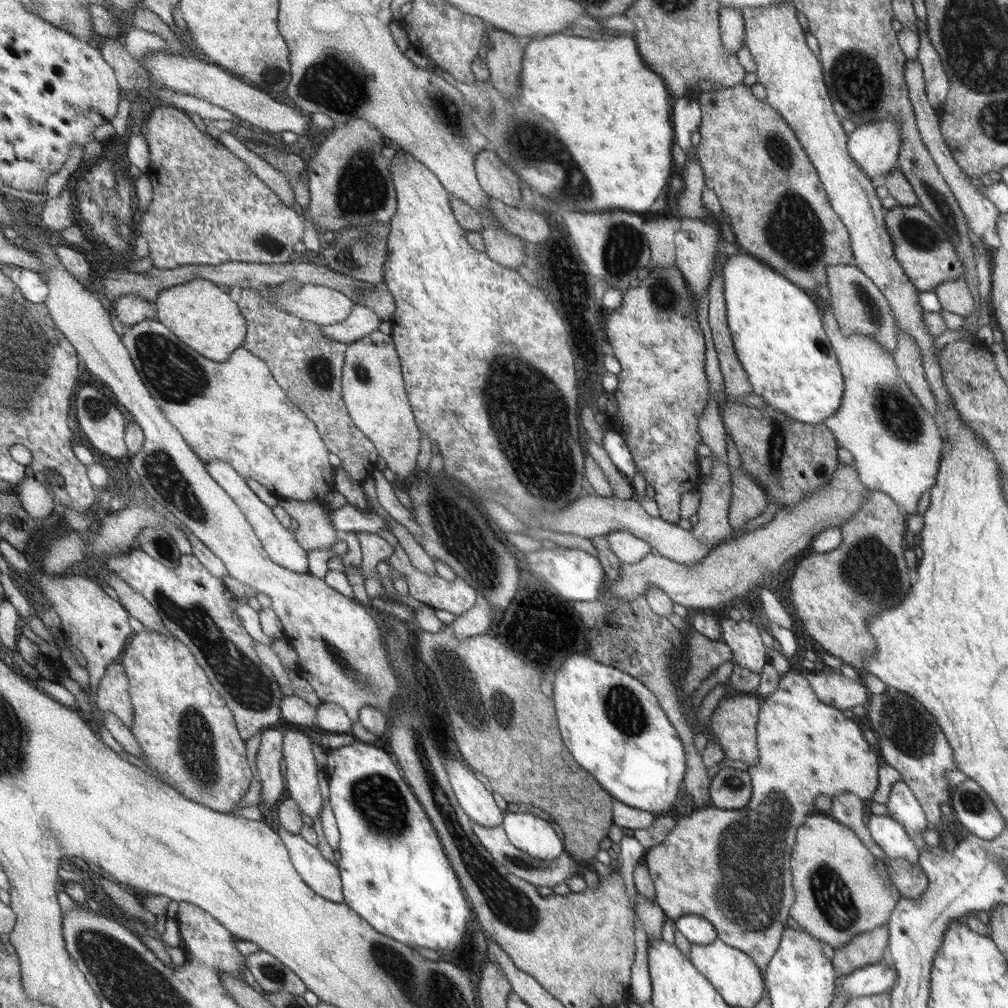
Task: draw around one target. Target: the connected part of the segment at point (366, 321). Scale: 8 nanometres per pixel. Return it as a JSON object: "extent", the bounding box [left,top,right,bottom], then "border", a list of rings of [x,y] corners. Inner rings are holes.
{"extent":[321,305,381,343],"border":[[[354,305],[350,314],[341,323],[323,326],[321,329],[331,339],[343,343],[353,343],[355,340],[368,336],[371,332],[378,331],[381,318],[364,305]]]}

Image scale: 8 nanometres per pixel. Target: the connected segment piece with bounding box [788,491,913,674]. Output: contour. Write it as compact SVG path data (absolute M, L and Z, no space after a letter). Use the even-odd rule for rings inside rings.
M871 491L859 512L841 526L841 543L830 552L812 554L801 560L790 582L788 600L794 606L798 620L802 620L802 626L806 628L812 640L820 644L825 652L838 656L861 674L867 670L865 660L877 652L876 640L868 628L871 617L896 608L904 602L913 585L904 560L906 516L900 512L900 509L891 496L879 491Z

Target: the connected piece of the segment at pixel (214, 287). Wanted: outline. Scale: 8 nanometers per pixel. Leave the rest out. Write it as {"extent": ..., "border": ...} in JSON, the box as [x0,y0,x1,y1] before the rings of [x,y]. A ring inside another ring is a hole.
{"extent":[156,279,247,362],"border":[[[192,279],[183,285],[176,285],[160,291],[156,299],[156,320],[169,327],[178,338],[187,343],[192,350],[198,351],[204,358],[213,362],[226,362],[237,349],[243,346],[247,336],[247,321],[242,310],[238,310],[238,304],[222,292],[216,283],[204,279]]]}

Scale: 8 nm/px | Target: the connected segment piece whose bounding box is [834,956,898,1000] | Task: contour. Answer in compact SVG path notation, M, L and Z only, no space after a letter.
M887 956L876 964L854 970L852 974L835 980L835 994L839 990L850 1000L879 995L892 990L897 982L898 973L893 961Z

